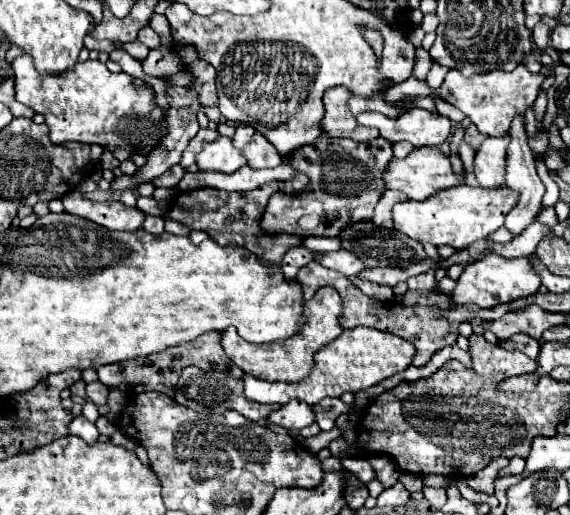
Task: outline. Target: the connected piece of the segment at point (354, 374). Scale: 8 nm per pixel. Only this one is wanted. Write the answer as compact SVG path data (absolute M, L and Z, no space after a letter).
M357 326L351 330L343 330L331 344L327 344L315 354L315 372L311 374L313 380L303 380L297 384L291 382L267 382L257 380L253 376L243 376L245 382L245 396L249 400L261 404L287 404L291 399L303 400L309 406L321 402L327 396L339 398L345 392L359 392L367 390L381 380L403 372L409 368L415 356L415 346L395 334L387 334L381 330L371 330L365 326Z

